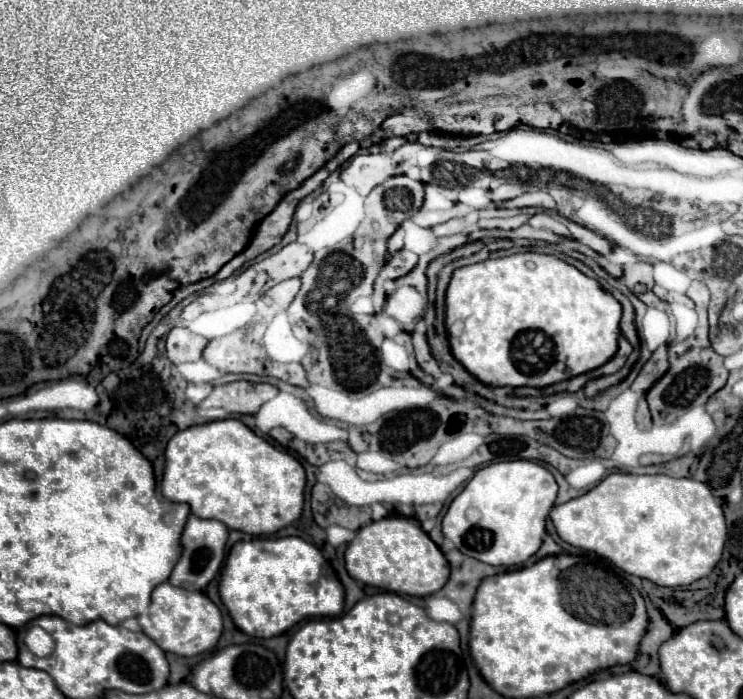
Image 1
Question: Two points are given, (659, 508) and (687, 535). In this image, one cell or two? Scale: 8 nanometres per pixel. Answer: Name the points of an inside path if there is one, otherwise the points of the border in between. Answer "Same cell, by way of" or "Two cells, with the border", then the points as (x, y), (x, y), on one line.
Same cell, by way of (670, 524)

